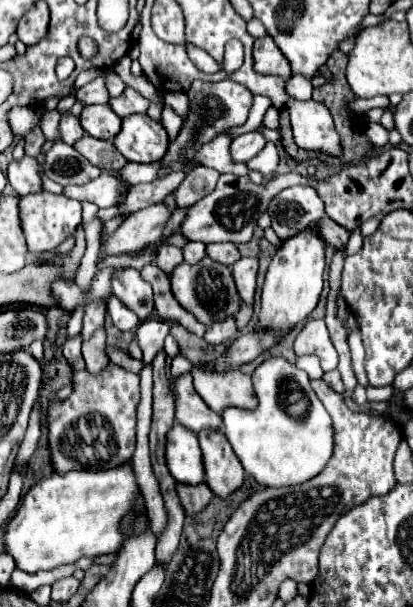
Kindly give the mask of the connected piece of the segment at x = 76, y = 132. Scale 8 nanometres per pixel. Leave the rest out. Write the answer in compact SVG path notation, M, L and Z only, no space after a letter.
M64 114L62 120L60 120L60 126L58 126L58 132L60 132L60 142L66 142L66 144L74 144L76 140L80 140L84 136L84 130L80 128L80 120L72 114Z

